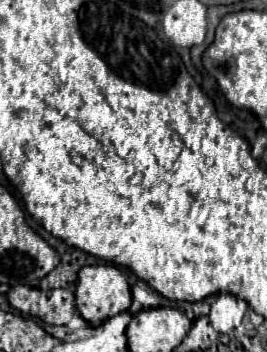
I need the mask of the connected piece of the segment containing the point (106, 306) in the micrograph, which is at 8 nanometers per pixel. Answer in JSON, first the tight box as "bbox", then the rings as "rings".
{"bbox":[75,264,131,326],"rings":[[[97,264],[97,266],[83,266],[79,270],[79,280],[77,280],[77,290],[75,290],[75,298],[77,298],[77,310],[79,314],[91,322],[91,326],[101,324],[103,320],[129,310],[131,306],[131,288],[127,284],[125,274],[109,264]]]}

